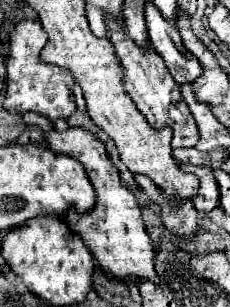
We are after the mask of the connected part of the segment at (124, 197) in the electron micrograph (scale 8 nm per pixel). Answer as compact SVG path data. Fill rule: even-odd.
M67 128L63 132L49 132L47 142L51 150L69 154L85 166L97 194L97 204L93 212L87 214L77 214L73 208L67 212L67 224L69 228L81 236L85 246L91 250L97 266L105 274L113 274L117 280L129 282L129 284L139 284L145 280L151 280L157 284L159 276L155 272L155 248L147 236L143 218L141 218L141 208L129 188L125 188L119 182L119 174L113 166L113 162L105 154L103 142L99 142L89 130L83 128Z

